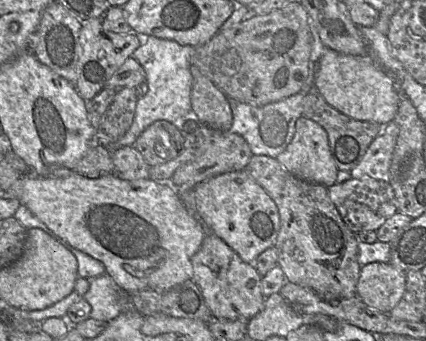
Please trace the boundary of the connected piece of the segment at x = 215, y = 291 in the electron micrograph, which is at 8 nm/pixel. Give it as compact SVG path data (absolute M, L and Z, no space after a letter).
M206 229L200 249L193 255L193 279L200 287L212 315L218 320L249 321L264 307L261 275L253 264L247 263L225 241Z

